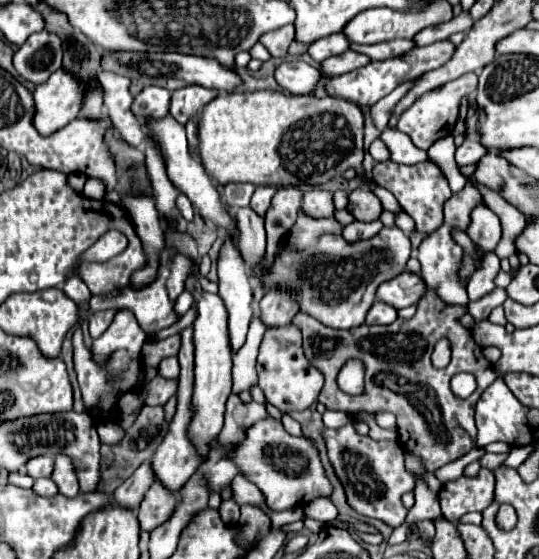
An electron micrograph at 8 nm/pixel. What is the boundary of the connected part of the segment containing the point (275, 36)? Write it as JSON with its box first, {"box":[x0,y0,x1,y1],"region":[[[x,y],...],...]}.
{"box":[259,25,295,57],"region":[[[291,25],[281,27],[277,31],[265,33],[259,41],[267,47],[267,51],[271,53],[271,57],[287,57],[289,55],[289,45],[295,39],[295,29],[291,29]]]}

